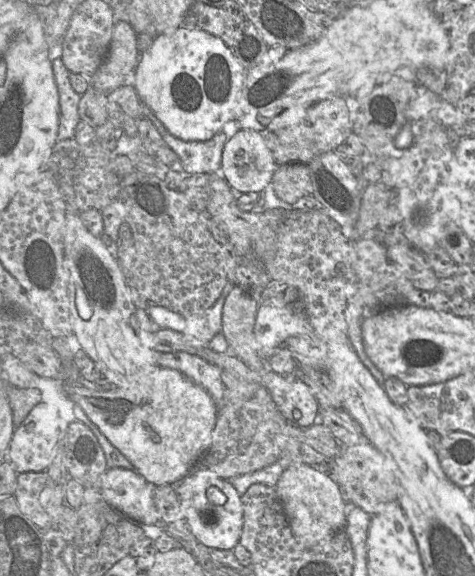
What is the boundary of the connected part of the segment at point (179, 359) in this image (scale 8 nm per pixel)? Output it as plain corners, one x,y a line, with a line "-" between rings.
184,351
164,352
157,356
157,365
175,369
203,387
213,398
217,408
224,405
224,384
221,369
203,358

